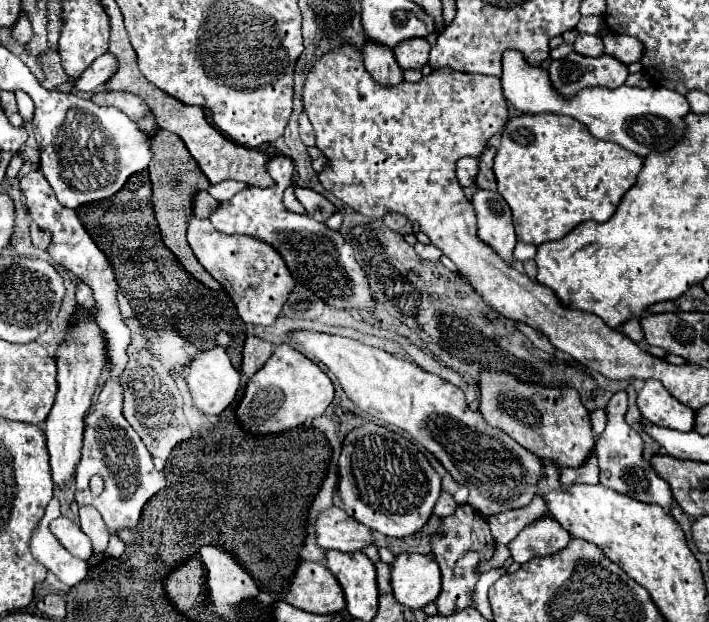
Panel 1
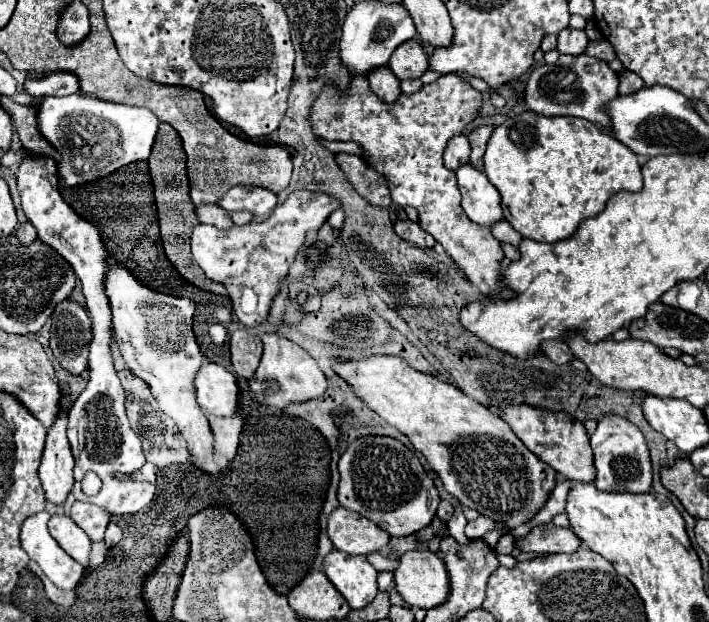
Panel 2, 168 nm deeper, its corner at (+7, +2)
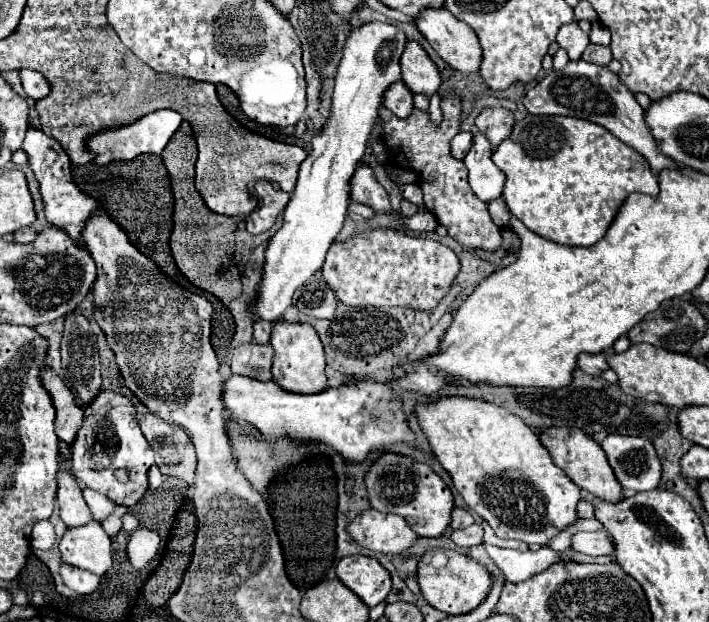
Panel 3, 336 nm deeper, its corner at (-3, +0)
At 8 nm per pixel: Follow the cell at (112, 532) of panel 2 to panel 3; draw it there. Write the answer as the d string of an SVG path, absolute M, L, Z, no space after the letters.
M133 514L123 516L123 530L131 534L126 547L129 561L134 569L141 570L157 556L159 534L143 528Z

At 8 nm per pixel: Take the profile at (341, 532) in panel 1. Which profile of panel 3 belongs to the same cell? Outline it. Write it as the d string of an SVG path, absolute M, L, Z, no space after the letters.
M367 510L359 520L347 526L351 536L371 552L401 554L419 538L413 528L397 514L385 514L379 510Z

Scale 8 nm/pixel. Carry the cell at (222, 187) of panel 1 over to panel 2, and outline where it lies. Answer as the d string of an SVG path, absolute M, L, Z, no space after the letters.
M233 186L217 204L229 210L249 210L257 216L267 216L277 206L277 194L261 186Z

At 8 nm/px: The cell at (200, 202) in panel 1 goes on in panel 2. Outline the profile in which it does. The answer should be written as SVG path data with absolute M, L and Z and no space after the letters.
M201 204L199 208L195 208L195 214L199 218L199 222L205 224L213 224L217 228L231 228L233 224L227 220L225 210L221 210L217 204Z

